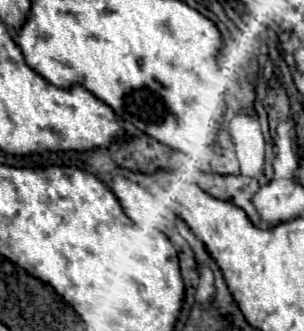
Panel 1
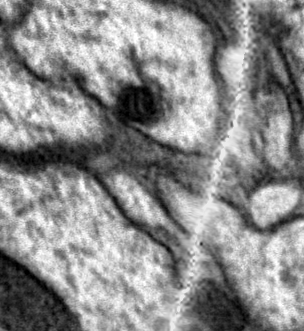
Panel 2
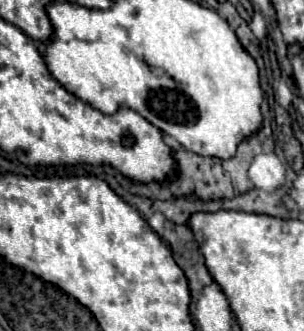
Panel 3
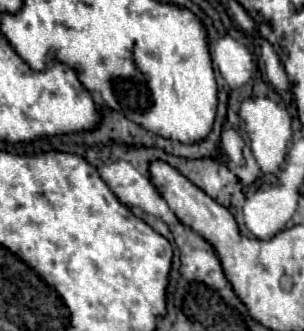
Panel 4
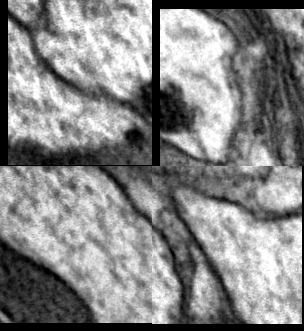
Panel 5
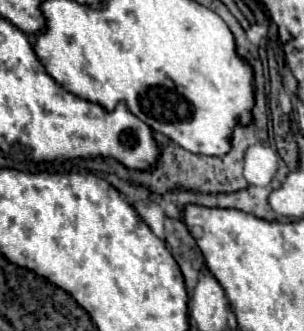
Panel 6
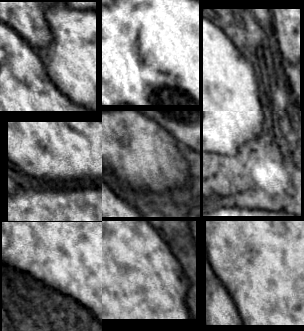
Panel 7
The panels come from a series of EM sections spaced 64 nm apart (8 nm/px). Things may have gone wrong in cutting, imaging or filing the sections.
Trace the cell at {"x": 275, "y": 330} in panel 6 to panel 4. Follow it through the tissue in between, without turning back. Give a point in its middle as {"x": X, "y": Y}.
{"x": 278, "y": 279}

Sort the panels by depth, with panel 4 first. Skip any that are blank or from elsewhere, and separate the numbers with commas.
4, 2, 1, 5, 6, 3, 7

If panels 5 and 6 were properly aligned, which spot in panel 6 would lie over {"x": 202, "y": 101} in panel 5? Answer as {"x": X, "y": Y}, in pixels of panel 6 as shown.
{"x": 194, "y": 93}

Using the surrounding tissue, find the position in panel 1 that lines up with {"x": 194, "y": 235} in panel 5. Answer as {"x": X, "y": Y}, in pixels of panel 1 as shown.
{"x": 199, "y": 239}

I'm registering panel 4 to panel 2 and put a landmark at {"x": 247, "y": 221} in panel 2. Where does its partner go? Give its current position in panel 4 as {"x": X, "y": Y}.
{"x": 246, "y": 227}

